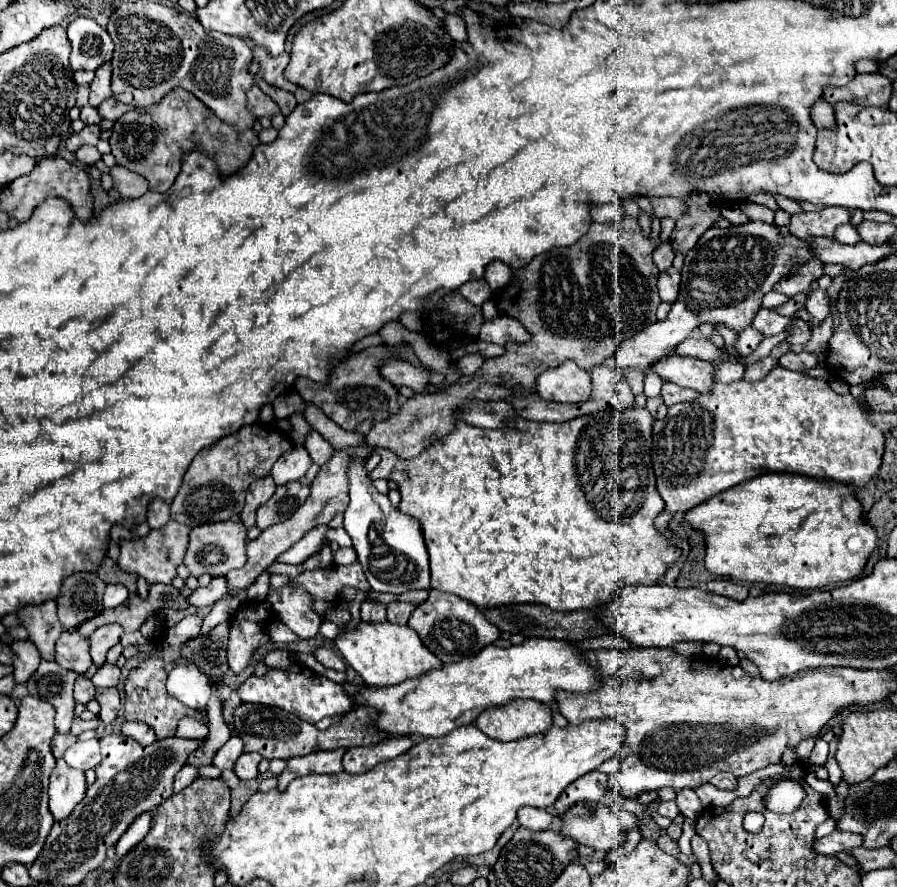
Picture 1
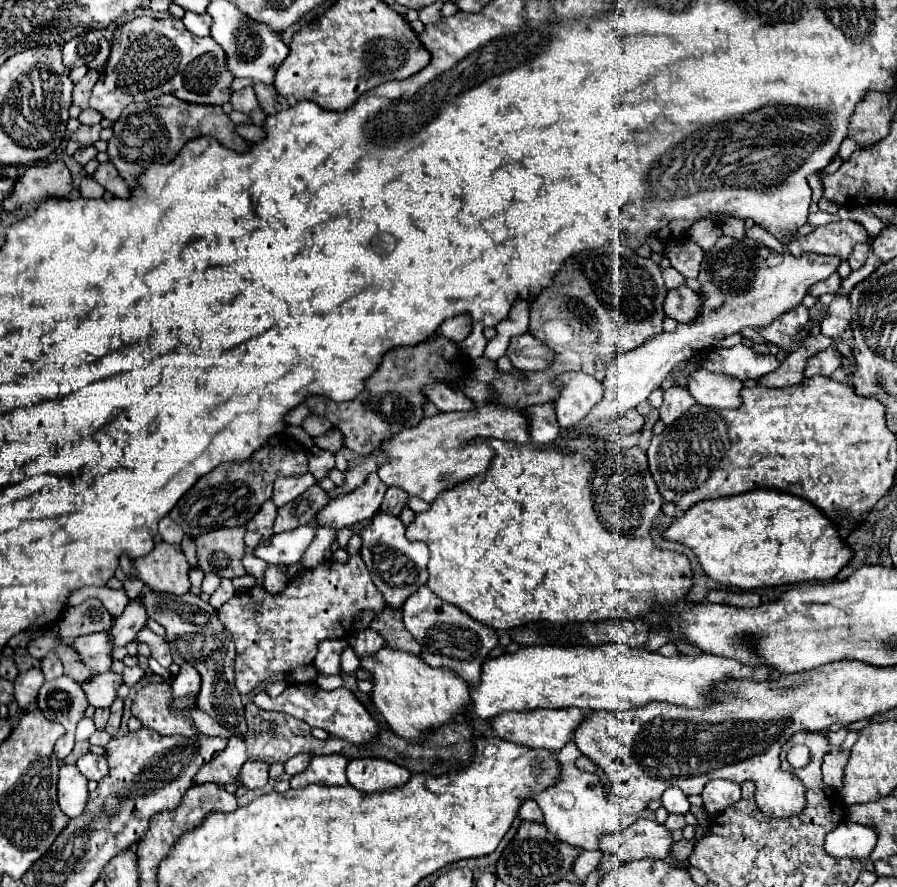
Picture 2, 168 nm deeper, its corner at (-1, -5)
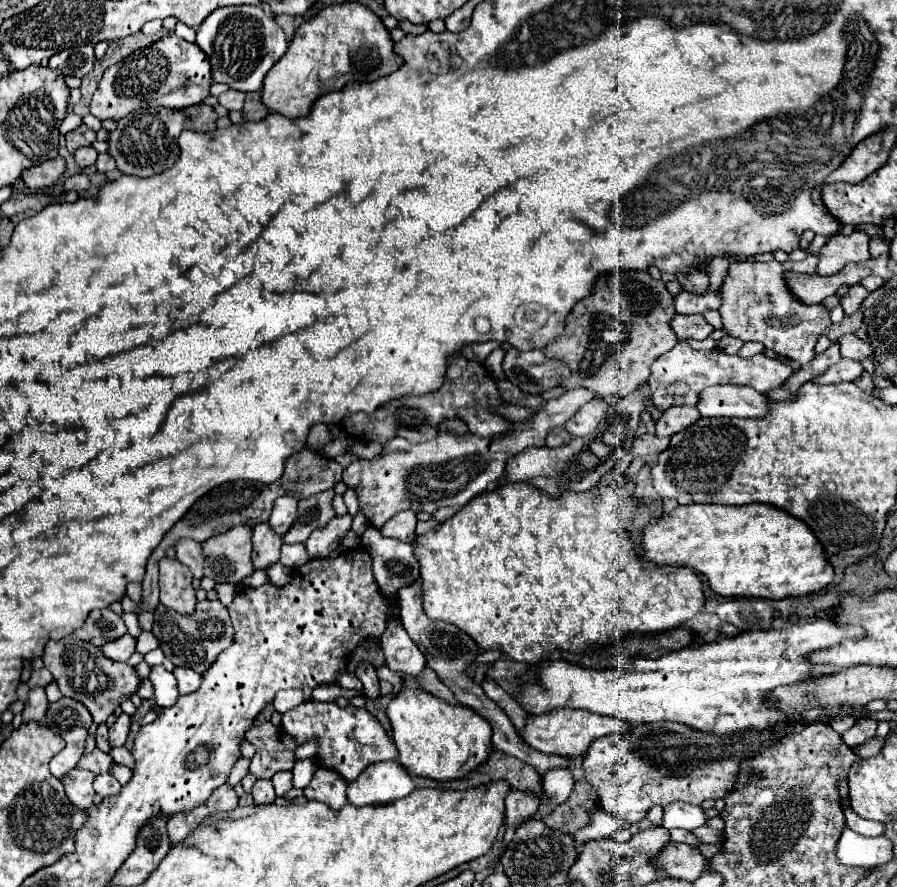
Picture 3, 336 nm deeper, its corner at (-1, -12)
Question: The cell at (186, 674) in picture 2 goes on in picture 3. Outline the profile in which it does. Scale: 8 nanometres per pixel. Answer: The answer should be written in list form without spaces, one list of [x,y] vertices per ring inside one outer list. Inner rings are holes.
[[[175,668],[173,670],[177,682],[179,682],[179,694],[191,694],[199,688],[201,676],[189,668]]]

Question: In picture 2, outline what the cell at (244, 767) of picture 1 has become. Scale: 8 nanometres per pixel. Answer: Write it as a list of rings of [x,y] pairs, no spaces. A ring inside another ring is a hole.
[[[247,761],[241,769],[241,783],[247,789],[257,789],[263,787],[269,781],[269,765],[267,763],[253,763]]]

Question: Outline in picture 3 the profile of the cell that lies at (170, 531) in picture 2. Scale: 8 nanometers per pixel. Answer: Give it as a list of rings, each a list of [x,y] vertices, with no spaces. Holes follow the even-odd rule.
[[[181,538],[181,542],[177,542],[175,548],[175,558],[179,562],[183,562],[185,566],[189,566],[189,570],[193,572],[195,578],[203,578],[203,556],[201,556],[201,544],[197,544],[195,540],[189,538]]]

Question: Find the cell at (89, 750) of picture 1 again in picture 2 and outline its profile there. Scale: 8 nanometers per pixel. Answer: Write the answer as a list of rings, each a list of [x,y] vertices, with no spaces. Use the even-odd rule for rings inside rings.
[[[93,753],[83,755],[83,757],[77,761],[77,767],[79,767],[79,771],[81,771],[89,781],[101,781],[101,779],[109,773],[107,759],[105,759],[105,757],[99,757],[99,755],[93,755]]]

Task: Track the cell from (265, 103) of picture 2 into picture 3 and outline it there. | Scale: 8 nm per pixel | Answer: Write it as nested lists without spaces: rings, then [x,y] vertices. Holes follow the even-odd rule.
[[[249,92],[243,108],[243,118],[245,120],[261,120],[263,116],[269,114],[269,108],[261,102],[261,92]]]

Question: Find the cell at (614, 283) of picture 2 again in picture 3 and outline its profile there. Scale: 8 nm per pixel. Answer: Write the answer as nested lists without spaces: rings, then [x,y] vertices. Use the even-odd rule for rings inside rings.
[[[621,270],[613,274],[601,274],[597,282],[591,288],[591,294],[577,302],[577,306],[569,312],[565,322],[565,332],[561,338],[555,340],[555,344],[549,344],[543,348],[543,352],[549,358],[561,360],[569,364],[571,378],[561,378],[561,388],[575,390],[575,388],[587,388],[593,390],[599,398],[607,396],[625,396],[631,390],[635,390],[639,384],[643,384],[649,378],[649,366],[653,360],[667,350],[671,350],[677,344],[677,336],[673,334],[669,320],[675,314],[673,296],[667,292],[663,280],[653,280],[647,272],[639,270]]]

